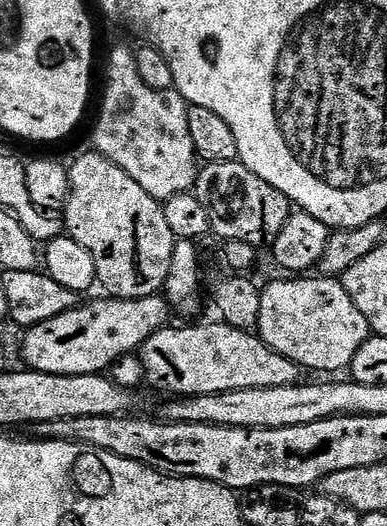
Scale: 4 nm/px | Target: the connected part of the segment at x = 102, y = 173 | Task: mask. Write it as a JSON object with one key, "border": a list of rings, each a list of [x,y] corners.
{"border":[[[89,150],[86,156],[68,165],[69,200],[63,209],[63,224],[68,235],[73,237],[91,258],[95,258],[97,284],[105,287],[110,297],[119,300],[134,300],[144,296],[156,296],[164,289],[165,279],[171,270],[171,258],[175,237],[167,218],[162,201],[156,200],[135,178],[131,178],[119,166],[96,150]]]}

